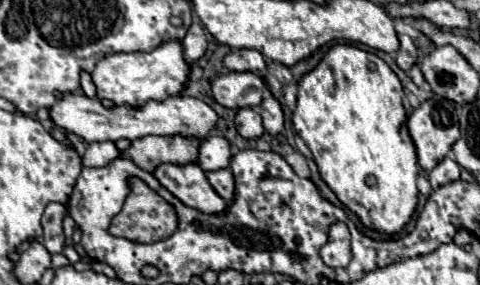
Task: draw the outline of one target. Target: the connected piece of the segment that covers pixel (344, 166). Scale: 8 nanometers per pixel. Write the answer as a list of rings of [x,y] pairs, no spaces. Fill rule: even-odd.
[[[337,43],[337,45],[333,45],[327,51],[327,55],[317,63],[317,67],[313,67],[309,73],[305,73],[299,79],[297,85],[299,85],[299,93],[297,93],[297,109],[293,113],[293,125],[295,125],[295,131],[307,143],[307,147],[311,149],[313,159],[315,159],[315,163],[319,167],[319,173],[325,179],[325,183],[337,193],[337,197],[339,197],[339,201],[343,205],[347,205],[351,211],[355,211],[359,215],[359,219],[363,221],[365,227],[375,229],[375,231],[381,231],[381,233],[389,233],[389,235],[391,233],[399,233],[405,227],[405,223],[411,219],[411,215],[413,215],[413,211],[417,207],[417,195],[419,195],[419,191],[417,191],[417,155],[415,155],[415,147],[413,147],[413,141],[411,141],[409,131],[407,131],[407,125],[405,125],[407,123],[407,111],[405,111],[405,105],[403,105],[405,93],[403,93],[403,85],[397,79],[397,75],[375,53],[365,51],[365,49],[359,49],[355,45],[341,45],[341,43]],[[369,63],[375,63],[375,69],[369,69]],[[367,177],[375,177],[377,183],[375,185],[367,185],[367,181],[365,181]]]

